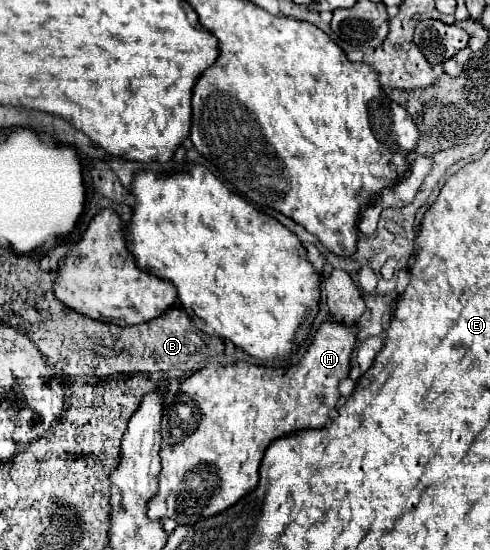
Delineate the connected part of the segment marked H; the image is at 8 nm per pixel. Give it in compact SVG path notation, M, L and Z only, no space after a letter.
M328 317L326 321L322 321L322 325L318 327L316 335L314 335L314 341L310 343L308 351L304 353L304 357L290 365L290 367L278 367L278 369L272 369L272 367L264 367L264 365L252 365L248 361L238 361L234 365L208 365L200 371L196 371L194 375L186 377L184 381L180 381L178 385L178 391L174 393L172 397L172 403L168 403L168 407L164 409L164 417L162 417L162 449L160 449L160 459L162 459L162 471L158 475L158 493L150 499L148 503L148 517L150 519L176 519L178 523L196 523L196 519L204 519L204 517L210 517L210 515L216 515L224 509L228 509L232 503L236 503L240 497L244 497L246 493L250 493L256 485L258 485L258 467L260 467L260 461L262 461L262 455L266 451L266 447L278 439L278 437L284 437L288 433L294 433L294 431L300 431L300 429L310 429L310 427L324 427L328 417L330 417L330 411L336 407L338 399L340 399L340 393L338 393L338 383L342 379L348 377L350 373L350 355L352 355L352 349L358 341L358 327L356 323L344 323L344 321L334 321L332 317Z

